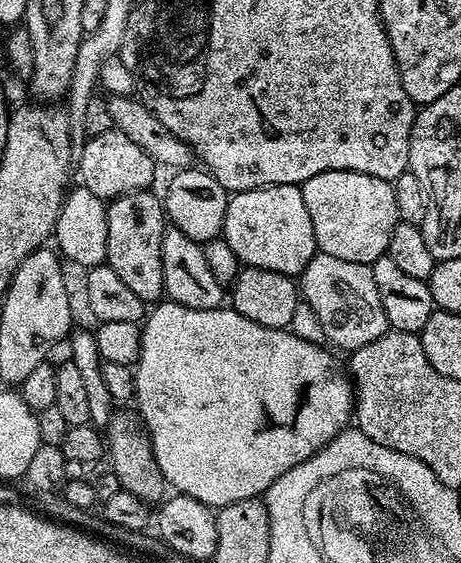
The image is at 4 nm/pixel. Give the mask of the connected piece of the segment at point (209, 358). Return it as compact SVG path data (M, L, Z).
M170 301L152 306L141 327L139 357L133 367L133 403L147 427L153 445L153 457L168 488L174 489L180 495L193 497L212 509L233 505L233 501L245 501L262 496L269 489L269 485L273 485L273 481L281 477L281 473L289 473L293 465L301 465L301 461L313 457L313 453L317 453L326 443L333 441L333 437L337 437L352 418L353 383L348 372L344 368L343 371L339 368L338 361L330 353L332 354L326 346L297 337L290 329L269 329L265 325L257 325L257 321L249 321L249 317L241 317L241 313L226 306L217 309L185 309L185 305L177 305Z

